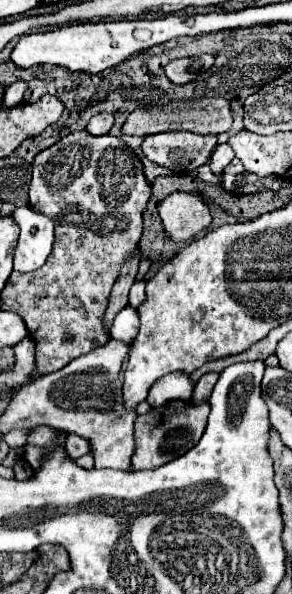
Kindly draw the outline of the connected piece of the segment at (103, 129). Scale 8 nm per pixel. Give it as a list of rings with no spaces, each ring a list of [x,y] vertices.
[[[98,113],[92,117],[92,121],[88,123],[86,131],[92,135],[106,135],[114,125],[114,115],[112,113]]]

